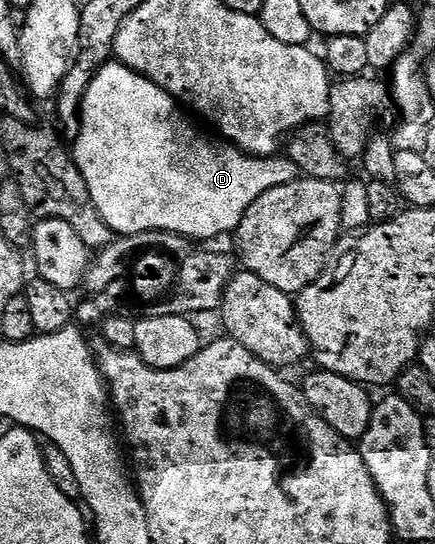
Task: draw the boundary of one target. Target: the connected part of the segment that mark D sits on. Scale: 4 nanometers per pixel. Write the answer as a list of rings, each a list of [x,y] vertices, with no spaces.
[[[119,62],[104,64],[102,70],[98,70],[94,82],[90,82],[80,107],[80,132],[74,138],[74,159],[76,165],[80,168],[80,173],[86,182],[86,186],[90,190],[90,198],[94,202],[98,214],[102,214],[106,226],[110,226],[113,233],[121,236],[133,236],[139,232],[176,232],[179,236],[188,237],[189,241],[192,242],[196,242],[196,240],[212,240],[215,236],[226,235],[227,232],[229,235],[235,233],[237,226],[242,222],[242,218],[246,214],[246,210],[250,210],[250,206],[254,206],[254,202],[258,202],[258,198],[262,198],[262,194],[266,194],[266,190],[270,190],[274,186],[282,186],[283,184],[294,182],[301,175],[300,168],[294,166],[294,162],[288,159],[287,155],[249,156],[248,153],[243,152],[231,142],[221,142],[219,139],[216,139],[217,141],[211,140],[210,137],[203,136],[188,121],[187,115],[189,116],[189,113],[181,107],[172,95],[166,90],[162,90],[162,86],[158,86],[150,78],[130,70],[125,64]]]

